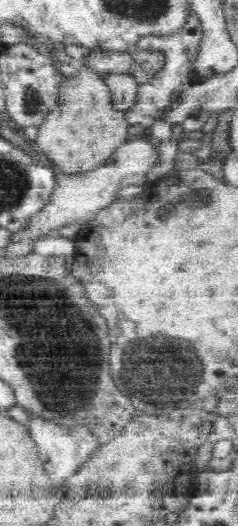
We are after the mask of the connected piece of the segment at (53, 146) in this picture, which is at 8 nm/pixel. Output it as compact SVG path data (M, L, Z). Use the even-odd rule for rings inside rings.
M82 68L66 81L63 105L55 108L38 127L35 149L60 176L81 176L111 160L115 149L129 139L130 126L122 110L111 106L111 97L102 75Z

